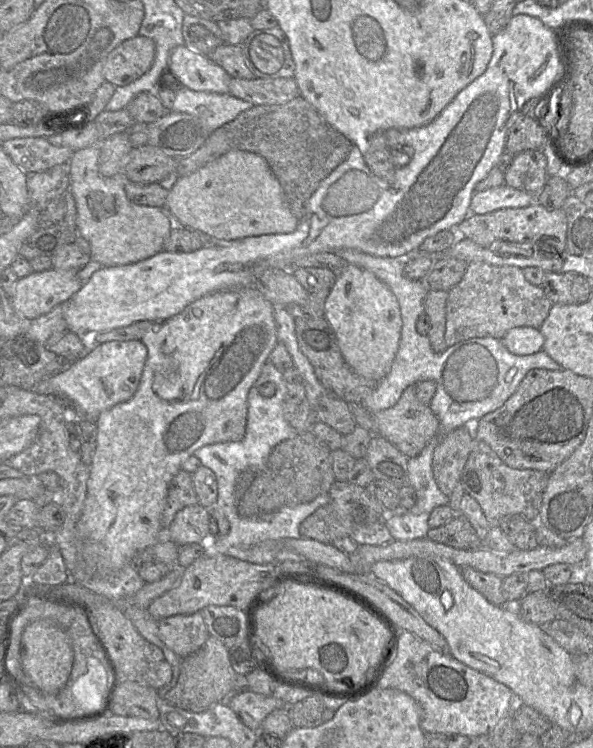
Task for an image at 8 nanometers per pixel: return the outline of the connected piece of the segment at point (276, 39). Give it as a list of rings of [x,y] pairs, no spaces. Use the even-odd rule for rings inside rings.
[[[282,29],[254,30],[241,44],[246,65],[256,78],[293,78],[295,63]]]

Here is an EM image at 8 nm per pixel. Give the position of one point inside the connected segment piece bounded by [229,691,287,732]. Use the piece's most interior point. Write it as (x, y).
(252, 708)

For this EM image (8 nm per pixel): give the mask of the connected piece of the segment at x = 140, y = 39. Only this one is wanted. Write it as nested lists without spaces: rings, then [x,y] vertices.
[[[138,34],[123,41],[105,60],[103,66],[105,81],[116,87],[134,82],[153,65],[155,50],[155,42],[151,38]]]

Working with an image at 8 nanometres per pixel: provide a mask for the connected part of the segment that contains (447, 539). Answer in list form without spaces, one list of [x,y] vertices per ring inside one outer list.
[[[456,514],[440,527],[429,529],[427,539],[461,550],[476,550],[484,546],[469,520],[462,514]]]

